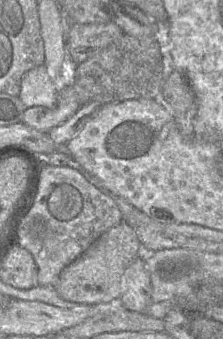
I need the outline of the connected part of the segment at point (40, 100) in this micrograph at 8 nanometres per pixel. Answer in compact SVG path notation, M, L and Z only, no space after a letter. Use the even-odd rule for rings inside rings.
M44 64L23 75L19 98L27 108L33 106L52 108L56 105L57 90Z

